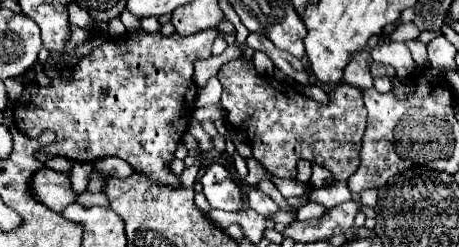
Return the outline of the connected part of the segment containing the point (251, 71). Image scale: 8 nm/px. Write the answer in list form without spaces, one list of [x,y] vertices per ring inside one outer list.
[[[243,58],[225,64],[219,70],[219,80],[223,84],[221,106],[227,112],[227,122],[247,134],[253,158],[273,176],[295,178],[299,158],[327,168],[333,180],[347,180],[359,168],[359,146],[367,126],[363,90],[339,84],[328,93],[329,104],[323,106],[271,76],[261,76],[253,62]]]

